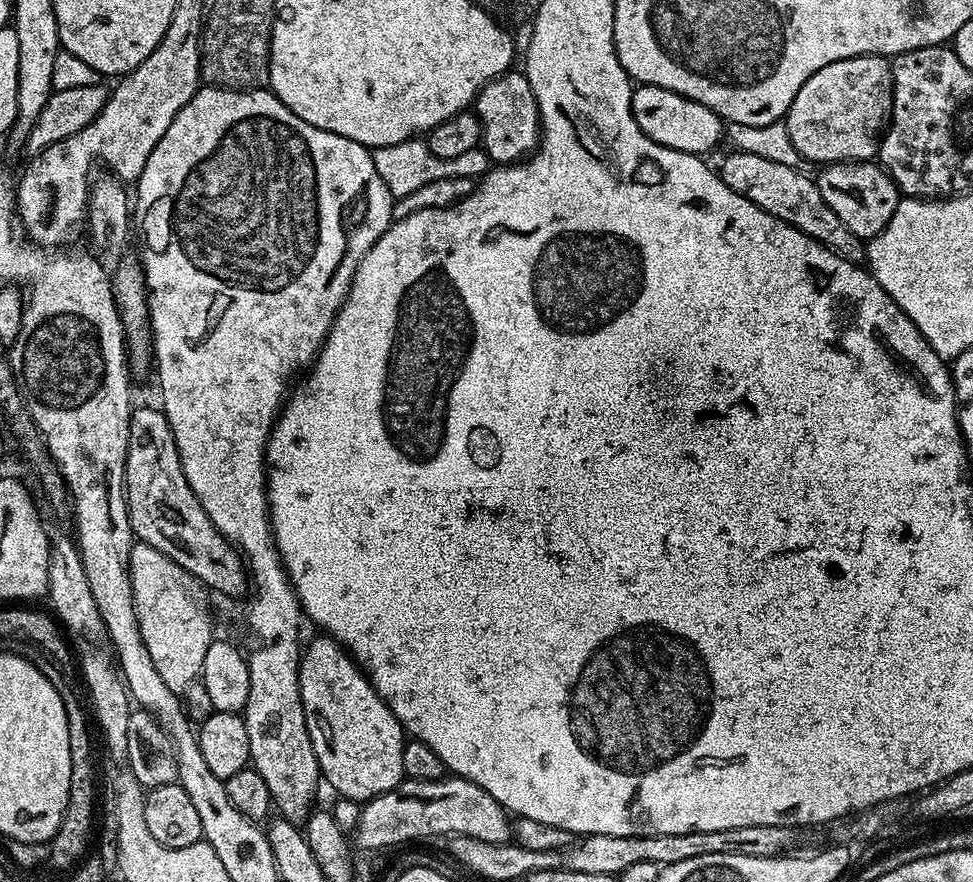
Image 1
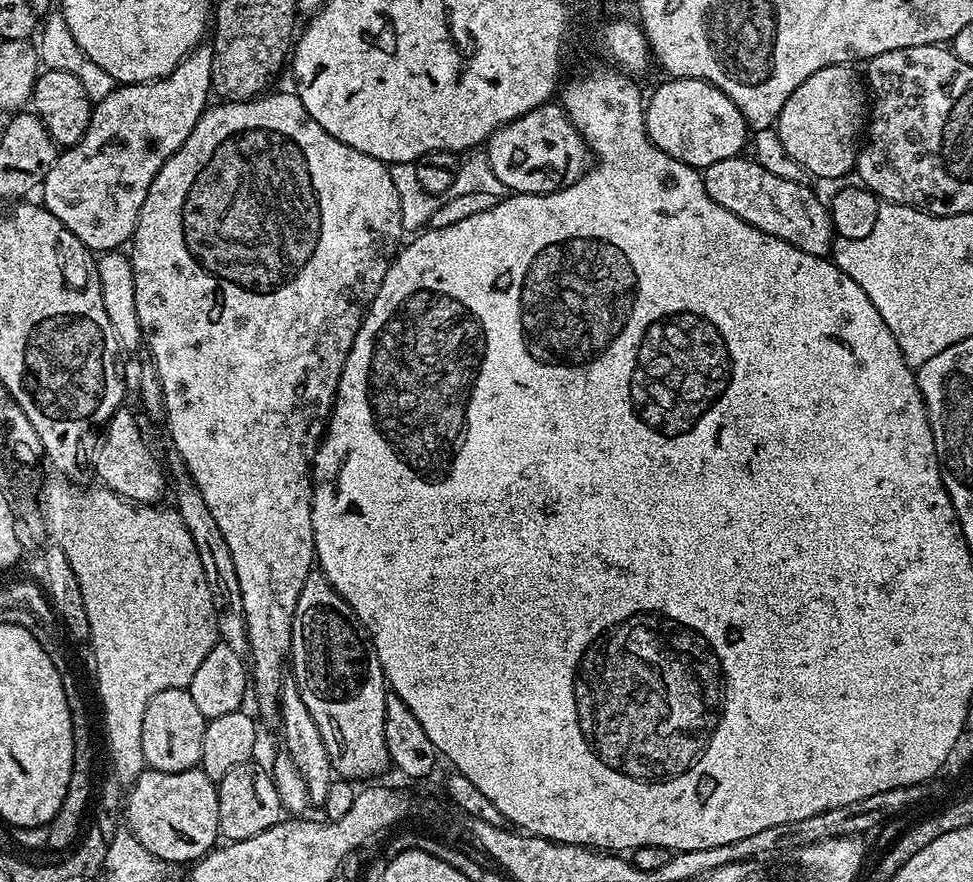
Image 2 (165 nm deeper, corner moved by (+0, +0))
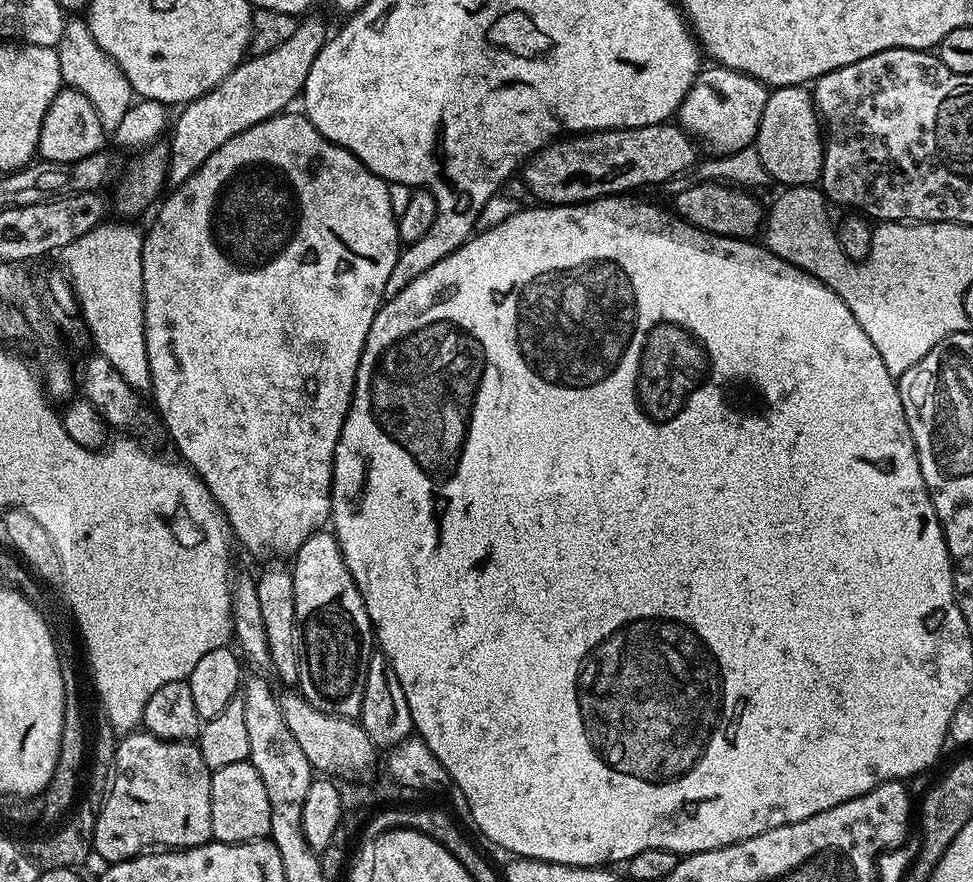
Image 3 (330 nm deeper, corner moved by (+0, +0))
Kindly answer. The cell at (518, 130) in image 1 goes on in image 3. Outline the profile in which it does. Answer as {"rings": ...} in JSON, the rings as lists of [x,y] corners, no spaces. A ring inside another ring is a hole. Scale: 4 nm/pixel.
{"rings":[[[672,122],[644,127],[611,128],[579,133],[553,141],[522,168],[529,193],[548,206],[585,204],[603,196],[631,193],[643,184],[664,184],[680,176],[696,160],[697,145],[683,128]]]}

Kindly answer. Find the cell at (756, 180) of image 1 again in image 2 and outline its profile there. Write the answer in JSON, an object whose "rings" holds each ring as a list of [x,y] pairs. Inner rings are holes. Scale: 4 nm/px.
{"rings":[[[741,154],[734,158],[722,158],[722,162],[714,162],[714,166],[703,169],[706,194],[710,194],[718,206],[726,206],[730,214],[738,214],[738,218],[750,222],[758,230],[782,238],[782,242],[790,242],[790,246],[798,246],[798,250],[806,250],[806,254],[831,257],[834,233],[829,205],[825,201],[823,204],[811,192],[813,189],[809,185],[770,174],[766,166],[746,157]]]}

